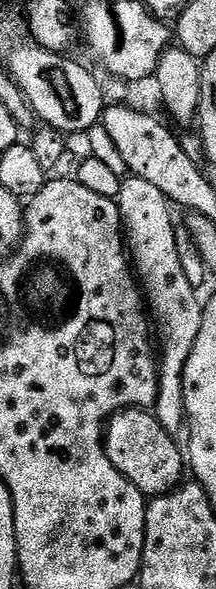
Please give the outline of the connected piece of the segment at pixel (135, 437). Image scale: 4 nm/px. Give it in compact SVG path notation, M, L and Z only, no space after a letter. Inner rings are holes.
M146 409L124 411L116 413L109 422L109 428L105 433L105 441L112 450L123 453L126 449L136 449L139 452L139 481L137 488L140 494L162 495L170 493L184 480L185 453L179 450L176 438L161 427L161 423L155 417L154 412Z

